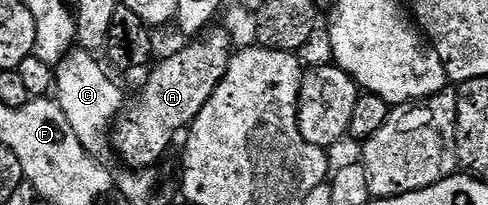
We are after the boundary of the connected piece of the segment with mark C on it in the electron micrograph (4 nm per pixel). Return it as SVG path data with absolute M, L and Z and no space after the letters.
M80 46L67 53L54 71L55 99L85 150L99 158L101 154L110 151L111 129L124 109L125 101L122 90L93 57L90 51Z

